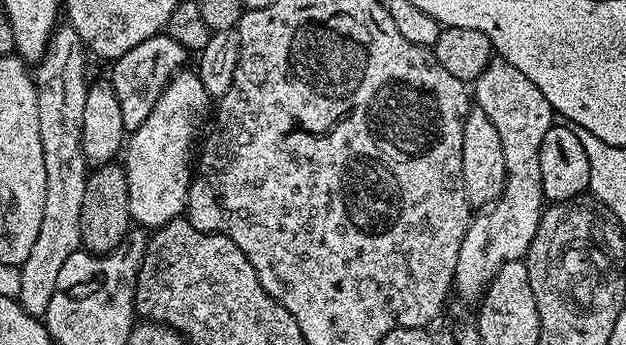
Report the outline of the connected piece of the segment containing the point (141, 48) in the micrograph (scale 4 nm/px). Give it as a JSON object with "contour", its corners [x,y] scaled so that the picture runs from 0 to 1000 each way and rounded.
{"contour":[[[256,90],[248,104],[232,113],[232,125],[219,125],[212,148],[200,148],[200,159],[182,168],[174,214],[174,232],[181,264],[187,264],[187,287],[193,307],[193,345],[200,357],[204,388],[219,380],[232,345],[251,310],[251,287],[264,264],[264,252],[280,226],[281,212],[294,197],[292,188],[302,165],[302,148],[283,125],[283,113],[267,104],[265,93]]]}

